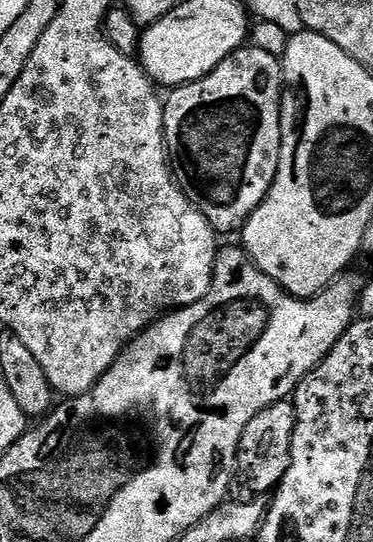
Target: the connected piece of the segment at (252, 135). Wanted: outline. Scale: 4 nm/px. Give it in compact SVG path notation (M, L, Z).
M244 47L233 51L212 71L208 77L202 77L196 81L190 81L188 85L181 85L170 90L171 94L166 94L163 106L163 138L167 144L167 159L171 166L171 174L175 176L175 182L181 187L181 191L205 215L205 219L220 234L231 233L242 230L243 224L257 211L257 207L265 199L269 187L273 187L273 179L277 175L279 166L279 156L285 151L285 141L283 145L283 117L279 114L279 92L285 89L283 80L283 67L280 58L269 55L269 51Z

